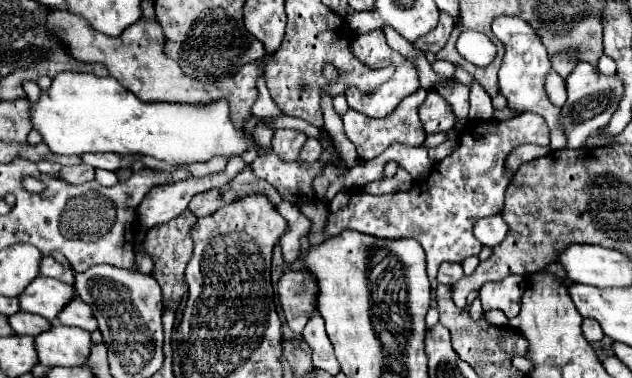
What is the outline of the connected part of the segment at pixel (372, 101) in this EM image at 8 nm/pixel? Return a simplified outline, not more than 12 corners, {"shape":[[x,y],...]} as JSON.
{"shape":[[391,77],[379,89],[347,89],[351,109],[387,117],[419,81]]}

